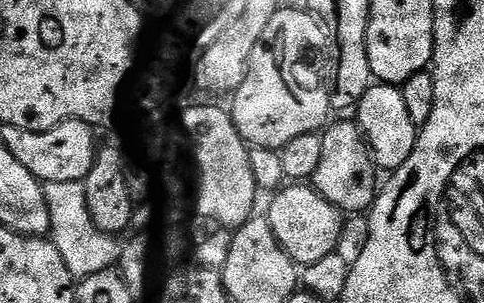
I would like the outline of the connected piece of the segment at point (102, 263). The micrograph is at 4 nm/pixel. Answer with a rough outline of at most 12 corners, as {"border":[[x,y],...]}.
{"border":[[44,183],[49,240],[78,281],[120,243],[92,225],[81,183]]}

